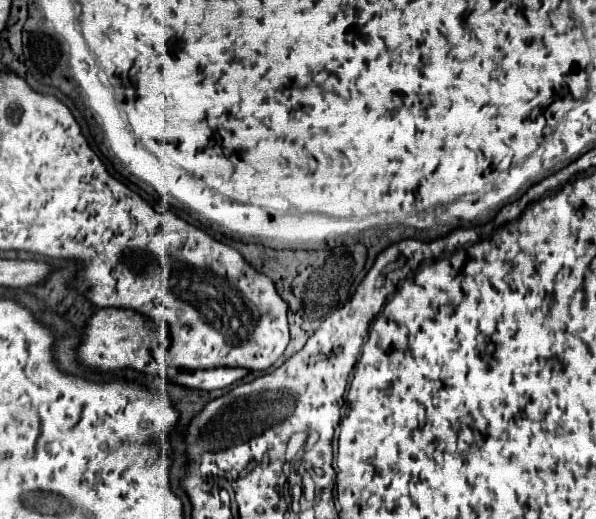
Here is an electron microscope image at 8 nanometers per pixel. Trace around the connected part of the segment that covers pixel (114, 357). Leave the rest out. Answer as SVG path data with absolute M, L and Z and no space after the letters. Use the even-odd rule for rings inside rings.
M100 308L88 320L86 332L82 336L82 346L78 348L78 360L84 366L102 372L112 372L116 368L134 368L144 372L144 368L154 360L152 350L168 350L170 342L170 328L166 322L156 324L148 316L126 308Z

